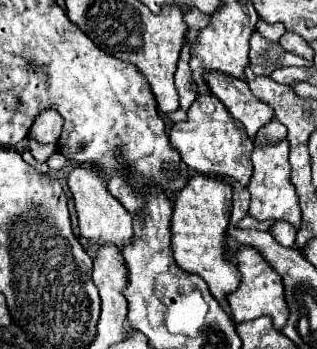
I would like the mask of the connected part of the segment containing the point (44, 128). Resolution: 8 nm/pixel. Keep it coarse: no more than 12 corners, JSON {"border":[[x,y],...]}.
{"border":[[38,114],[28,140],[50,144],[60,138],[62,116]]}

